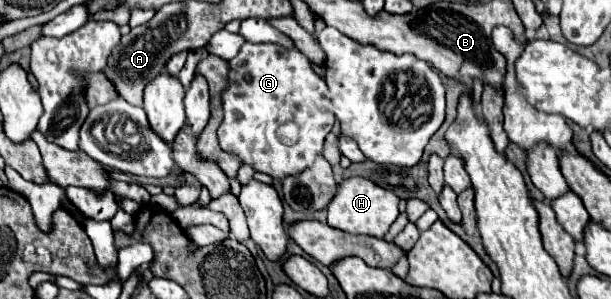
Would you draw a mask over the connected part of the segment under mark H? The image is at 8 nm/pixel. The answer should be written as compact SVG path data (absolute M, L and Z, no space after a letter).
M347 178L339 184L339 190L331 204L327 206L327 224L349 234L367 234L383 238L389 226L397 220L399 214L399 196L391 190L385 190L365 178Z

